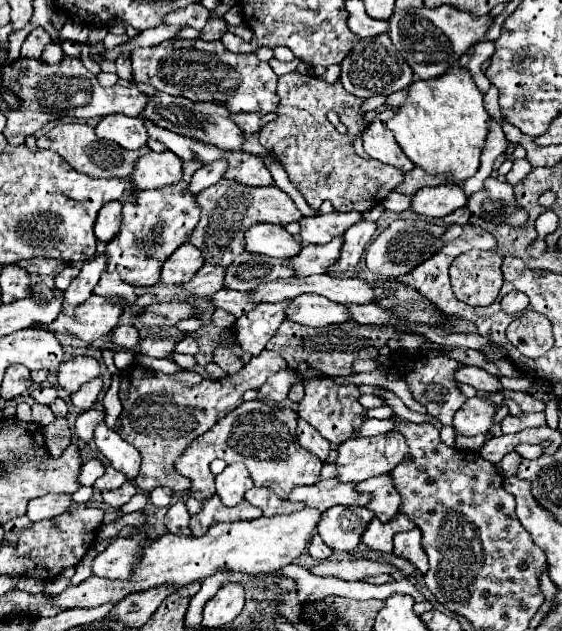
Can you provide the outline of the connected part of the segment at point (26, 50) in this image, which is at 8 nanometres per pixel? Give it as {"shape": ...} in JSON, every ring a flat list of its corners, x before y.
{"shape":[[33,29,21,47,21,57,39,59,41,51,47,43,51,43,51,37,47,35,47,31,45,29]]}

